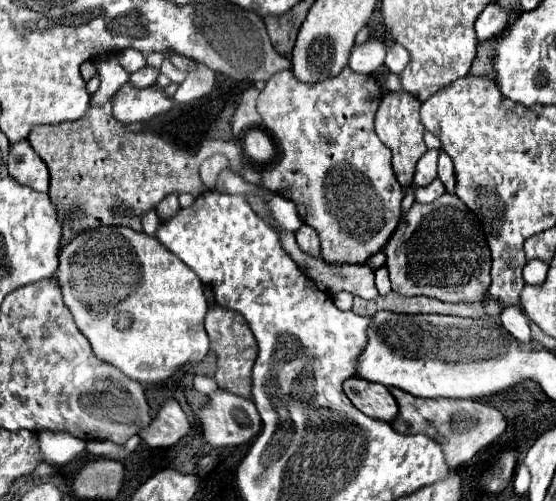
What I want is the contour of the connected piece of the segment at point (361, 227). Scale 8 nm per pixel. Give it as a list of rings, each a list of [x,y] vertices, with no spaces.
[[[345,66],[339,76],[315,84],[299,82],[291,70],[283,70],[267,80],[257,100],[257,112],[263,118],[265,130],[279,146],[279,158],[259,170],[261,186],[295,202],[301,220],[319,232],[321,258],[327,264],[365,262],[383,248],[401,220],[401,200],[405,192],[391,168],[391,150],[373,130],[381,96],[381,88],[373,76],[355,74]]]

